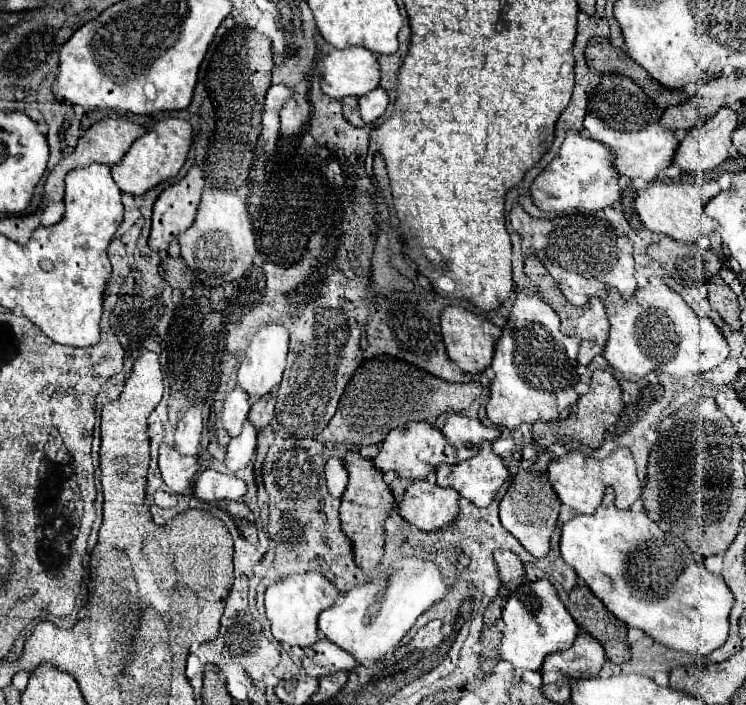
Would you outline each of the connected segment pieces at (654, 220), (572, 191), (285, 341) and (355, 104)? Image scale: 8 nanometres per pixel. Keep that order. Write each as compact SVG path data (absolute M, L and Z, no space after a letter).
M655 182L649 188L645 188L643 192L639 192L639 196L635 200L635 208L637 208L641 222L651 232L661 232L673 240L693 244L699 240L699 236L711 234L719 228L719 224L713 222L705 214L707 202L713 196L717 196L717 192L721 192L717 182L705 182L705 184L661 184L661 182Z
M573 130L567 132L559 154L531 184L533 204L543 212L595 212L613 206L619 196L619 174L617 170L613 170L613 162L609 162L609 150L605 150L605 146L601 146L599 142L585 138Z
M267 324L263 328L259 328L259 332L253 336L253 340L245 352L245 360L241 362L239 372L237 372L237 386L243 392L247 392L247 396L251 400L257 400L265 394L275 392L275 388L279 386L281 376L283 376L287 348L289 348L289 332L281 324Z
M349 96L349 98L343 100L343 114L349 118L349 122L353 126L363 126L365 124L361 120L361 116L359 116L359 100L353 98L353 96Z

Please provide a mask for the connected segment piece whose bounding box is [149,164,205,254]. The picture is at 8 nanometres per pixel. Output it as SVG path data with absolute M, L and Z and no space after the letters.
M195 164L187 176L183 180L179 180L177 184L169 186L165 192L161 192L161 196L157 198L155 202L155 208L153 208L153 228L151 228L151 234L149 234L149 248L153 252L161 252L165 254L169 244L185 230L193 224L195 220L195 212L197 212L197 206L201 202L201 192L203 192L203 176L201 176L201 170L199 166Z

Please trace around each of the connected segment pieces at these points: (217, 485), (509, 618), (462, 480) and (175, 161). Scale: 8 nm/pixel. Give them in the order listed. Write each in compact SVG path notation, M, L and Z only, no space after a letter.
M207 468L197 476L193 494L203 502L215 500L241 500L247 492L247 486L241 478L233 474L221 474L213 468Z
M549 580L521 584L511 594L511 598L503 608L503 622L505 622L505 630L499 650L503 660L509 660L511 656L511 662L515 666L515 682L521 680L521 674L525 670L539 670L547 654L567 650L579 634L579 626L565 610L563 602L557 596L555 586Z
M483 442L481 450L473 458L469 458L465 462L457 462L455 466L437 468L437 484L457 490L463 498L467 498L475 506L489 506L493 502L495 494L499 492L499 488L507 482L507 478L509 478L509 470L507 470L505 462L491 450L489 442Z
M163 118L161 122L155 124L153 130L149 130L141 140L137 140L129 154L125 154L123 162L111 168L115 184L121 188L121 192L129 192L133 196L141 196L147 190L155 188L157 184L177 176L181 166L187 160L189 148L193 140L193 128L187 120L181 118Z

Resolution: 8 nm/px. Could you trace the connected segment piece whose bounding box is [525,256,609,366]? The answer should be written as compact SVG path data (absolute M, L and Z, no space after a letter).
M531 256L525 262L525 276L539 288L539 296L557 312L559 320L561 320L561 332L567 336L579 336L581 338L581 346L579 346L579 356L577 362L587 366L597 354L603 352L605 342L607 342L607 330L609 330L609 322L607 322L607 314L605 314L605 306L599 298L591 298L589 306L585 306L585 310L577 310L575 306L569 306L567 298L561 294L561 290L557 290L557 284L553 282L553 278L549 278L549 272L541 266L541 262Z

